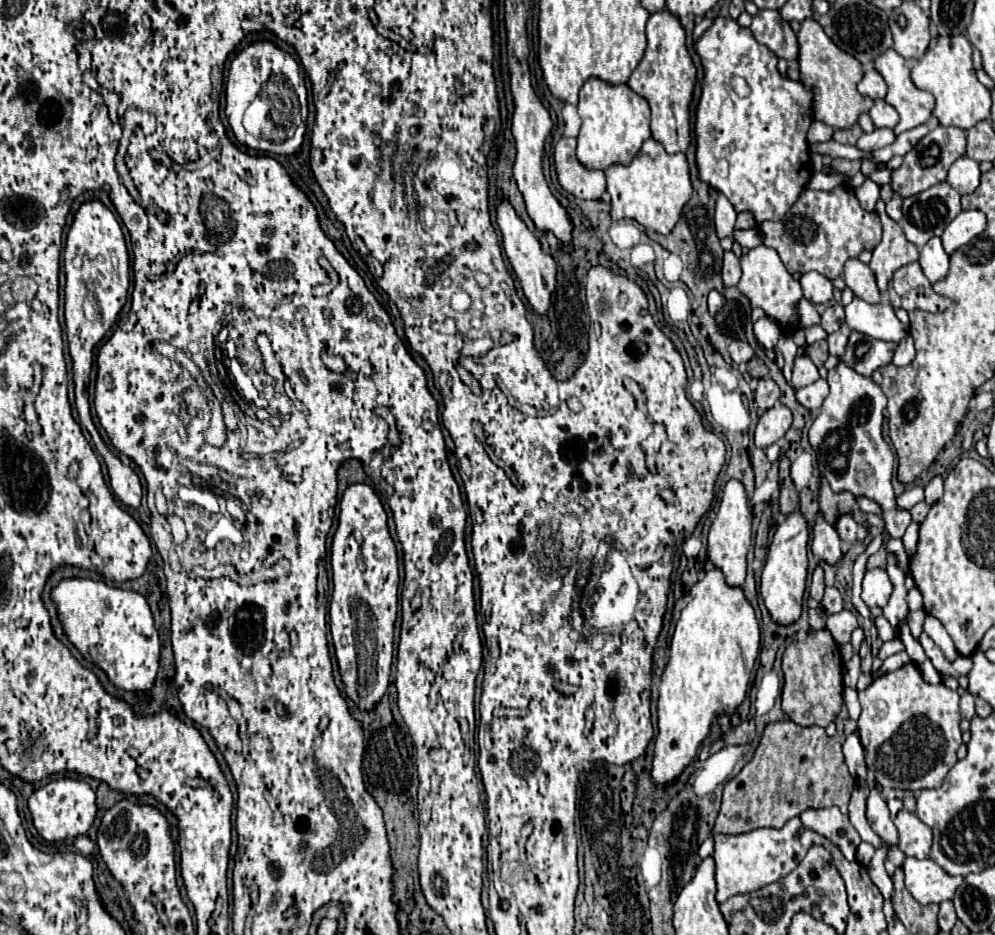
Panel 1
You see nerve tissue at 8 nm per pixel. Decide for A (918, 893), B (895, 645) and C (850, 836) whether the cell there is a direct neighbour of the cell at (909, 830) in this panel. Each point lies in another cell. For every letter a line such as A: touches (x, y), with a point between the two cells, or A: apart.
A: touches (918, 858)
B: apart
C: apart

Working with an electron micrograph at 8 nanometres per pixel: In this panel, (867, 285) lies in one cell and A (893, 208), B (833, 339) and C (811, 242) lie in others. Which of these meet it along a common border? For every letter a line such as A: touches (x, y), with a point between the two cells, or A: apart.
A: apart
B: apart
C: touches (844, 264)

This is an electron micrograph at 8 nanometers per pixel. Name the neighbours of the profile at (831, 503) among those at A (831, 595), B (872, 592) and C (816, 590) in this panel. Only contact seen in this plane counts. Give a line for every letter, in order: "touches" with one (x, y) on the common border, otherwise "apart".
A: apart
B: apart
C: apart

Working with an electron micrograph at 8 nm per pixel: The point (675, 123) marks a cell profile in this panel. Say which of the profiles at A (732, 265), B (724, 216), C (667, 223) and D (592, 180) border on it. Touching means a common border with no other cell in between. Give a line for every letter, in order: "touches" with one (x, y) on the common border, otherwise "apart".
A: apart
B: apart
C: touches (664, 148)
D: apart

